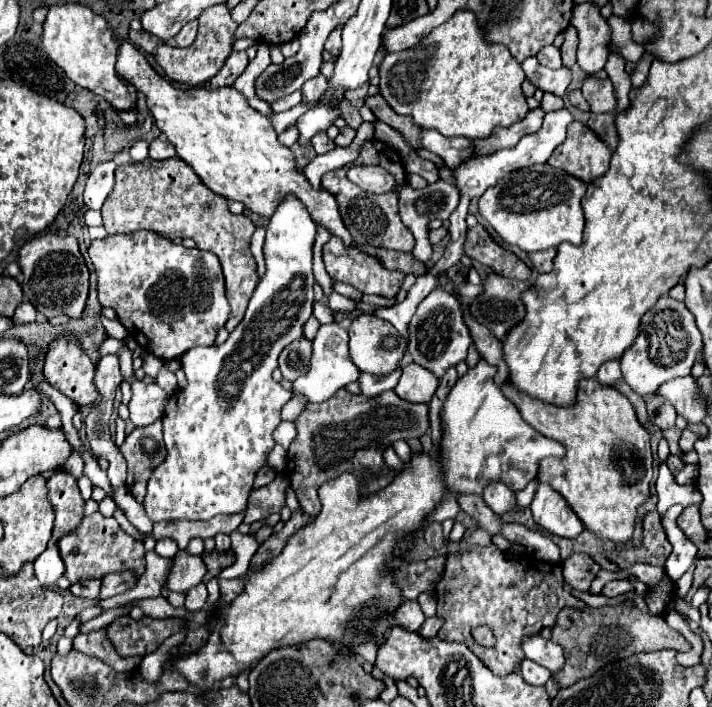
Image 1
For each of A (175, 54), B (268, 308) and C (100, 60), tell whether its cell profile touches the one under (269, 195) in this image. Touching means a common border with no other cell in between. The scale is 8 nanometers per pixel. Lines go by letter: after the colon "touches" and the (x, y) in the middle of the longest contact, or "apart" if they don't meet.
A: touches (199, 85)
B: touches (301, 201)
C: touches (117, 70)

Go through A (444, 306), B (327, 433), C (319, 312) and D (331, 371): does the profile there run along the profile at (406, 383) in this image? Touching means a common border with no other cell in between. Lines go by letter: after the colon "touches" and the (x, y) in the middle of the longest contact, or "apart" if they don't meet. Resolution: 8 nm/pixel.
A: touches (425, 367)
B: touches (407, 400)
C: apart
D: apart

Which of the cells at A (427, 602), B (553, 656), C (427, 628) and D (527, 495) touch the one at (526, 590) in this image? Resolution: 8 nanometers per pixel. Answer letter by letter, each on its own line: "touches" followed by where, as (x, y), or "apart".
A: touches (437, 602)
B: touches (520, 643)
C: touches (442, 622)
D: apart

